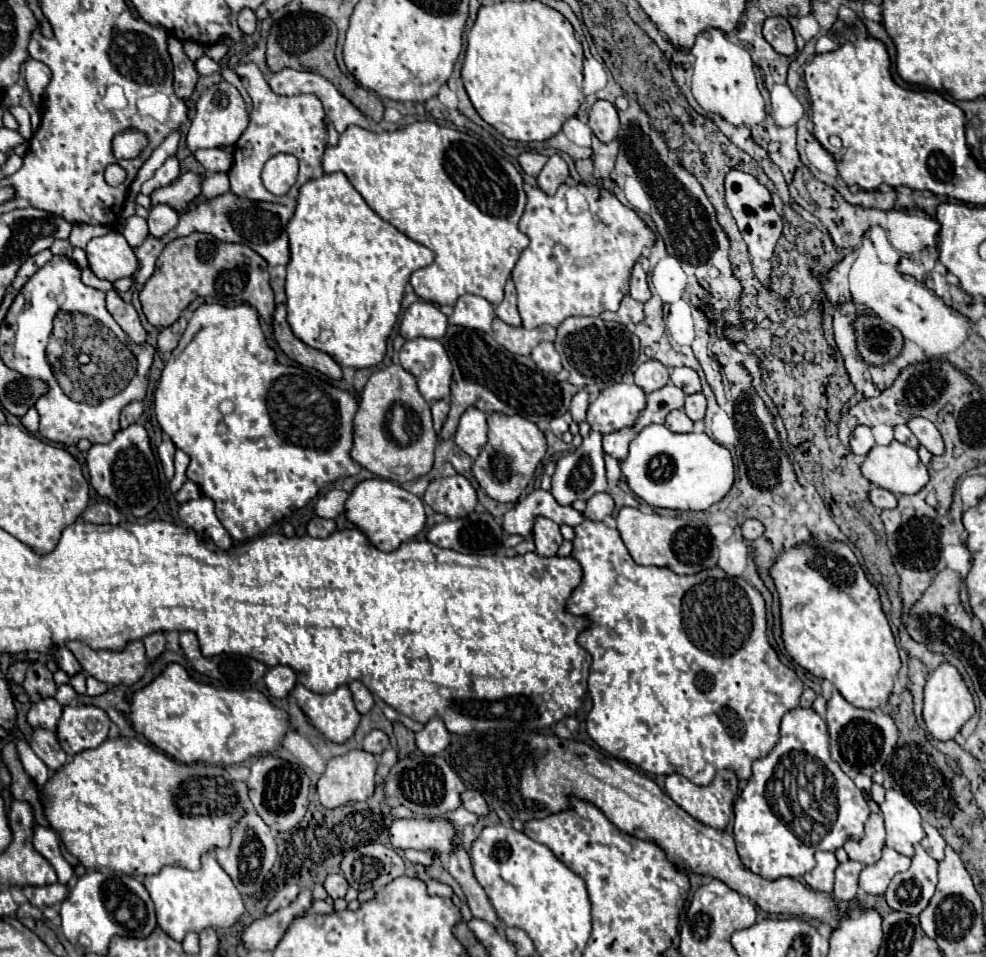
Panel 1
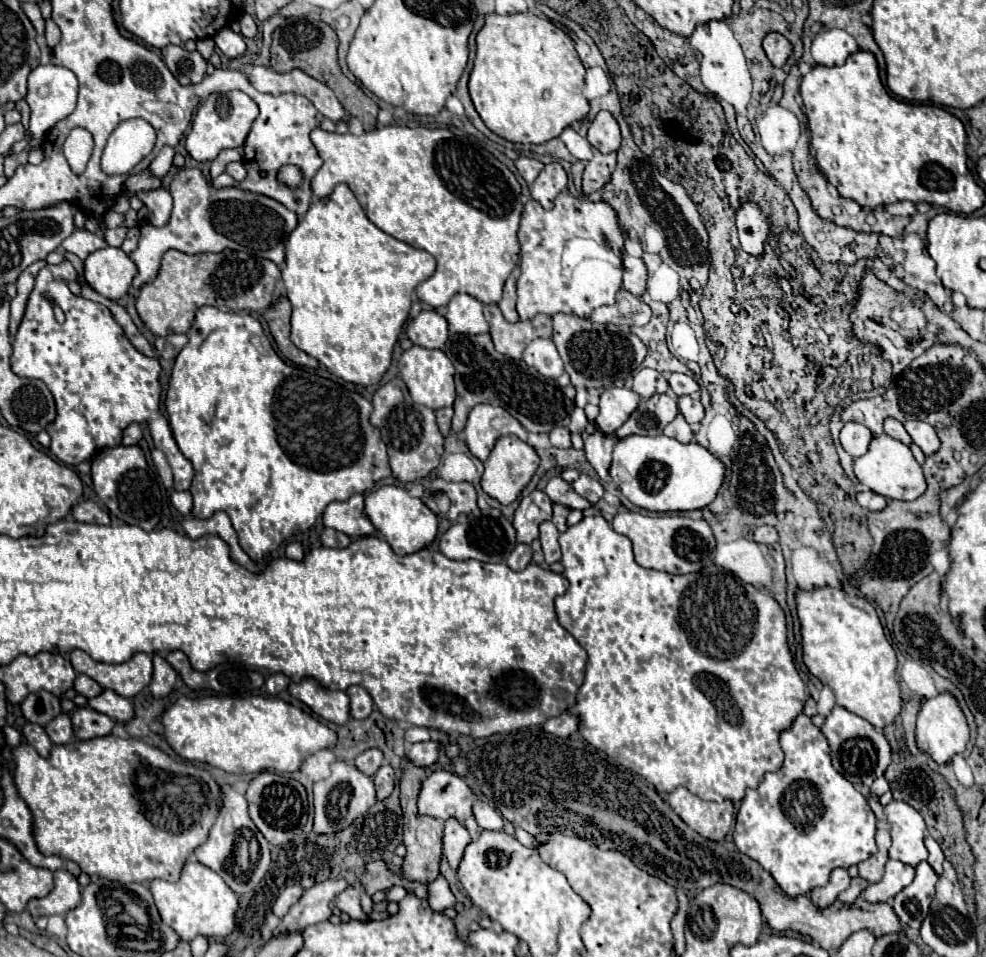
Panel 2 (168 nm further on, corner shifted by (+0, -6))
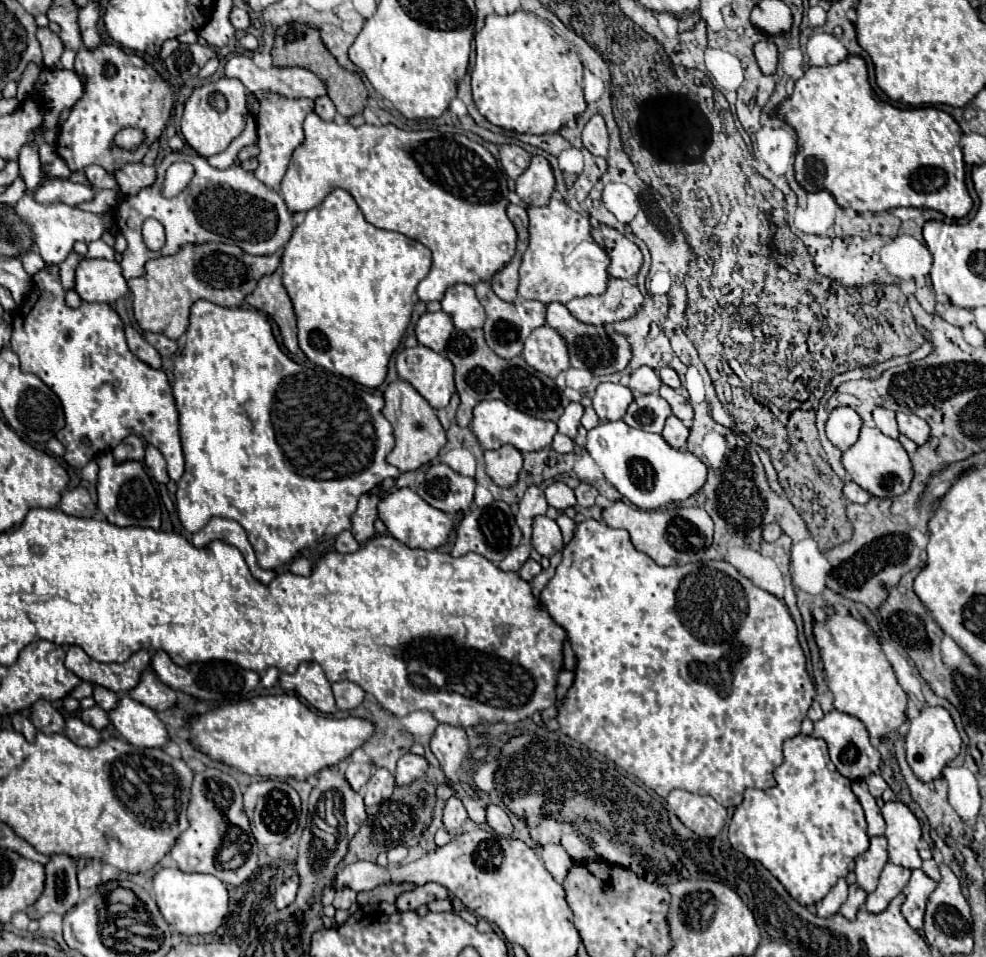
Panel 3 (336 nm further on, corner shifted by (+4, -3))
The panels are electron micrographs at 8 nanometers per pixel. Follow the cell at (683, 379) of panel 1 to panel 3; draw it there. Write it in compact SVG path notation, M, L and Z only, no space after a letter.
M663 367L661 373L659 373L659 377L661 377L661 381L663 381L665 385L669 385L669 387L673 387L673 389L681 389L681 379L679 379L677 371L673 371L671 367Z

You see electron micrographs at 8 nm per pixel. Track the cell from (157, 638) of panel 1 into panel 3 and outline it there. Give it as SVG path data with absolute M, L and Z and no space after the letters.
M147 669L141 675L139 685L129 691L129 697L133 697L135 701L139 701L139 703L143 703L155 711L165 711L177 699L175 691L171 687L167 687L165 683L161 683L153 669Z

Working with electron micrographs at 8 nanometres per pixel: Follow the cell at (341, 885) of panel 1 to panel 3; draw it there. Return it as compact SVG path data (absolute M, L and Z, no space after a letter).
M339 889L339 891L335 893L333 907L335 907L335 909L343 909L343 911L347 911L347 909L353 905L355 897L357 897L357 893L355 893L353 889Z

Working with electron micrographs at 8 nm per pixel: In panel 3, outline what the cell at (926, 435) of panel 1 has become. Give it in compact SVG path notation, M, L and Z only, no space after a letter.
M897 413L897 423L899 433L907 435L917 445L925 445L929 441L929 425L921 417L913 413Z

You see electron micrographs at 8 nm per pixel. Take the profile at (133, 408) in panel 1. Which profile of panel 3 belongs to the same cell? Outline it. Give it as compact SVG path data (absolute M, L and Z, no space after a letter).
M131 435L131 437L125 437L115 449L113 449L113 457L115 461L141 461L143 459L143 443L137 435Z

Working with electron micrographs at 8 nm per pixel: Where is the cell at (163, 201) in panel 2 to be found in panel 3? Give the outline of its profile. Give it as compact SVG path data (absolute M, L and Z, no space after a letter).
M135 163L135 165L125 165L123 169L119 169L115 173L115 179L117 179L117 185L121 185L123 195L133 197L141 189L151 187L157 179L157 173L155 173L155 167Z

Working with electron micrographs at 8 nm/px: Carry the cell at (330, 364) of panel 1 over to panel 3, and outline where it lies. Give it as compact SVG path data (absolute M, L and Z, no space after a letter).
M277 269L273 275L267 275L259 281L257 289L245 299L257 311L269 315L281 333L283 345L289 353L299 353L297 345L297 327L295 327L295 313L291 299L281 283L281 271Z

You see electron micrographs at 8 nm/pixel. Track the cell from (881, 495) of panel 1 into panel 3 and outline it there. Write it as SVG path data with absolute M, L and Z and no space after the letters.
M845 483L845 487L843 487L843 493L845 493L845 497L851 501L851 503L861 503L861 505L865 505L869 499L871 499L871 495L865 491L865 489L861 489L857 483Z

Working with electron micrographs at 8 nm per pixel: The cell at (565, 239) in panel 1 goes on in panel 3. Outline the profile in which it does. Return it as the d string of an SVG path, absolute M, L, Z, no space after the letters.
M553 195L547 207L527 207L527 215L529 245L519 269L519 297L549 305L551 301L567 303L575 297L603 295L607 291L607 265L611 259L601 245L595 245L589 215L571 209L561 195Z

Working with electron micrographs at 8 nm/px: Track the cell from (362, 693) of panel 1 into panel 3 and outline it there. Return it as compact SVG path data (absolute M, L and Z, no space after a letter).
M351 681L333 683L333 693L335 693L337 707L343 709L343 711L351 711L351 709L359 707L363 697L365 697L365 691L359 685L351 683Z

